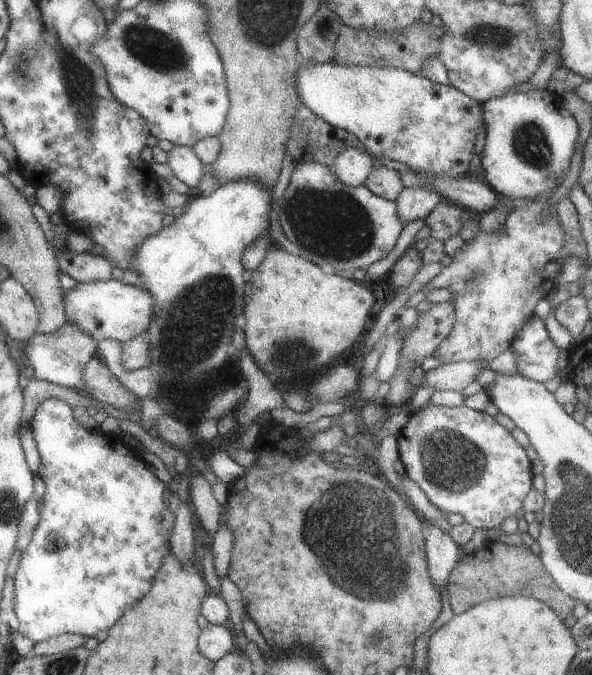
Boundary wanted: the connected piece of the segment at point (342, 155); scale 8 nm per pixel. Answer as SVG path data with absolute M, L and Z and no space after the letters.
M355 147L340 152L329 166L329 170L339 182L352 187L363 184L373 169L372 158L365 151Z

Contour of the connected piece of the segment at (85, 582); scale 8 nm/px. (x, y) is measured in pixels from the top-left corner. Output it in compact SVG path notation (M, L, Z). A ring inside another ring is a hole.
M49 397L39 403L30 421L30 431L40 456L37 474L44 482L44 493L39 502L38 523L33 529L27 546L20 552L17 570L12 580L12 611L17 621L17 634L29 638L36 643L63 633L75 633L82 637L94 637L97 632L107 630L123 612L125 608L133 606L149 590L154 574L159 570L165 555L169 551L170 530L174 521L174 514L167 508L165 497L171 489L159 480L141 463L137 450L126 445L119 436L103 433L99 429L87 430L74 418L72 408L62 400Z

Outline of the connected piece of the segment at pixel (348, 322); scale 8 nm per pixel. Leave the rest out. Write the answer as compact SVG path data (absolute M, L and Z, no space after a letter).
M280 246L269 249L259 266L252 270L247 286L251 296L243 310L245 348L279 392L282 389L307 388L317 375L330 367L329 362L334 356L349 350L363 329L370 324L370 310L374 300L367 285L353 279L345 280L337 274L323 274L319 266L295 256L290 248Z

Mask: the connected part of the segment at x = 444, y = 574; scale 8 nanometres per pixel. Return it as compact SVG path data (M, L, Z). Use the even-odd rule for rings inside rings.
M423 519L420 523L428 573L433 586L440 592L448 583L450 572L462 555L461 548L439 527L432 526L429 521Z

